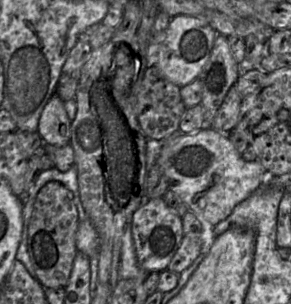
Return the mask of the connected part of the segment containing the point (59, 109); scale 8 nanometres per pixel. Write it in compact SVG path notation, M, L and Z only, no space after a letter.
M54 93L41 113L37 132L44 144L65 146L70 144L71 123L64 101Z

